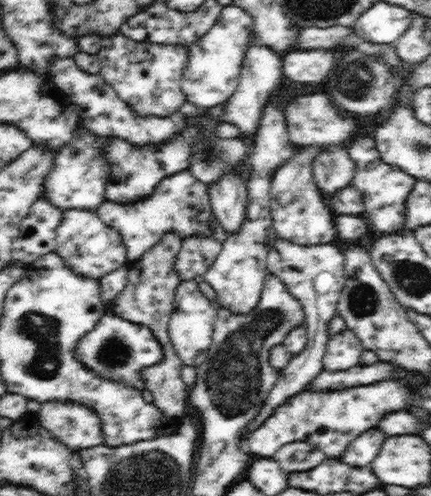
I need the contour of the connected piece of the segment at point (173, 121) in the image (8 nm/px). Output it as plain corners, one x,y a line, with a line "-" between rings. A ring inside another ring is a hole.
72,57
56,59
50,65
50,81
61,91
64,97
80,112
83,124
93,134
104,137
116,137
129,141
130,144
142,147
156,147
170,143
176,135
182,135
186,131
186,117
180,113
172,113
167,117
137,116
132,109
120,99
116,90
104,81
100,75
92,75
80,70

